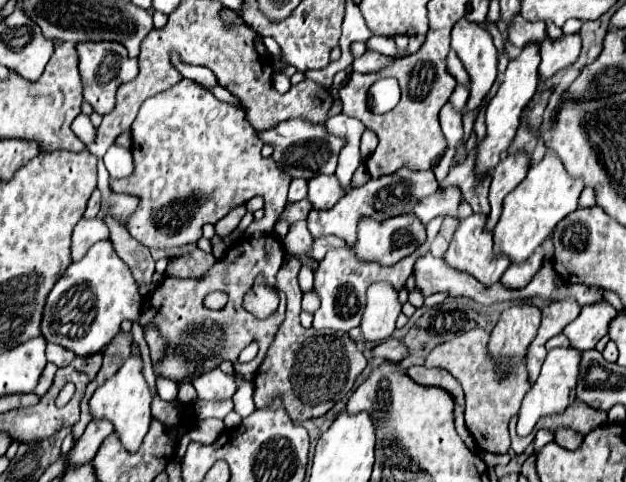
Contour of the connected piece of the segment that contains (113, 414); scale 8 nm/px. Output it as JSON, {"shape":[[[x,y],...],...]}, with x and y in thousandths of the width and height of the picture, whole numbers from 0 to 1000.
{"shape":[[[211,732],[201,753],[188,766],[188,774],[173,786],[166,799],[153,807],[153,815],[144,828],[144,857],[150,869],[173,869],[185,886],[185,902],[195,911],[195,923],[204,936],[217,936],[236,898],[240,873],[243,873],[243,811],[230,786],[230,753],[220,732]]]}

